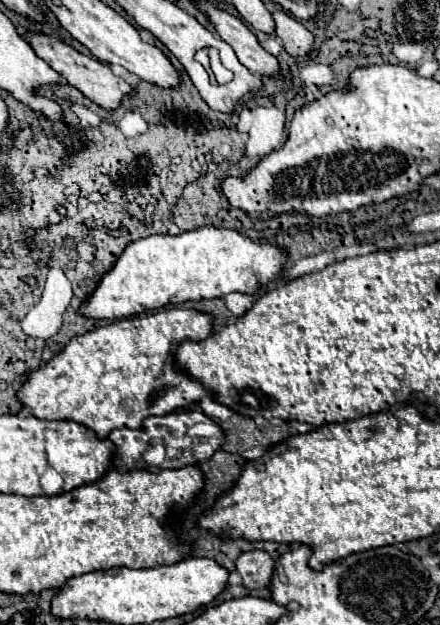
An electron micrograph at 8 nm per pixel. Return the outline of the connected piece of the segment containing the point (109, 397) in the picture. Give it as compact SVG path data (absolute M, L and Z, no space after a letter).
M163 309L143 317L127 317L113 321L111 325L97 327L85 335L73 337L61 353L57 353L51 361L43 363L39 369L27 371L27 381L17 391L17 399L23 407L29 407L37 419L75 421L91 429L99 439L105 439L111 429L139 429L143 419L147 419L149 415L171 413L209 395L203 385L191 381L185 373L177 373L173 369L173 363L175 353L185 339L203 339L211 335L211 323L211 315L193 309Z

